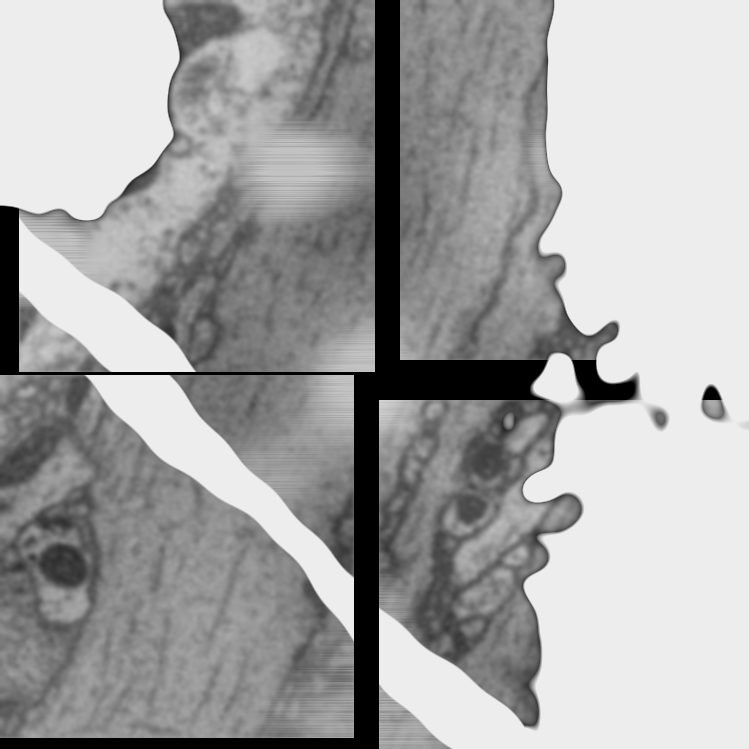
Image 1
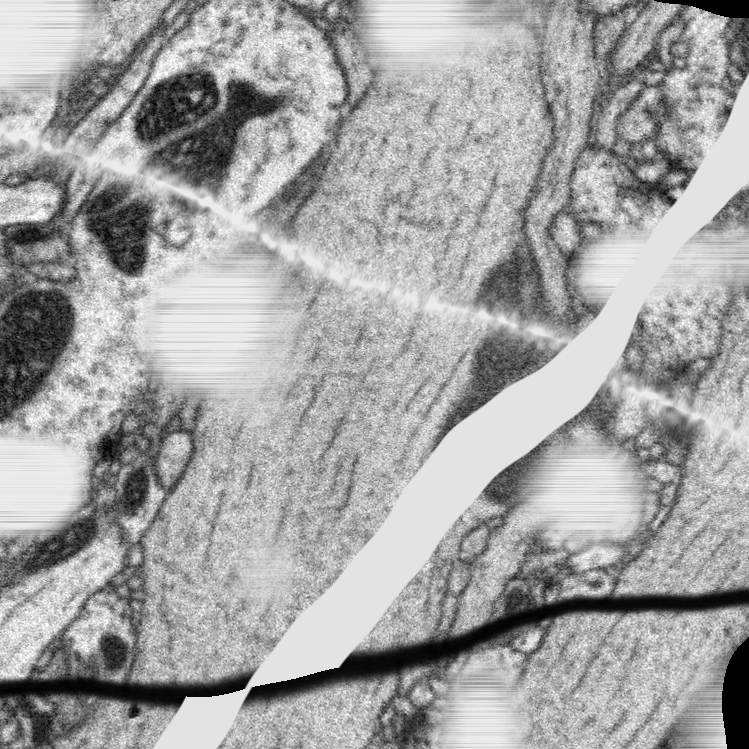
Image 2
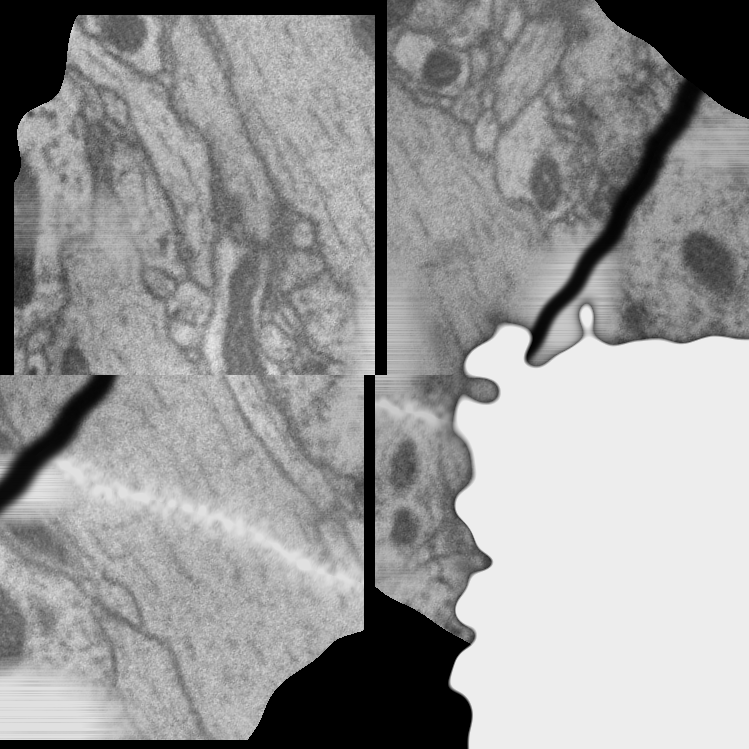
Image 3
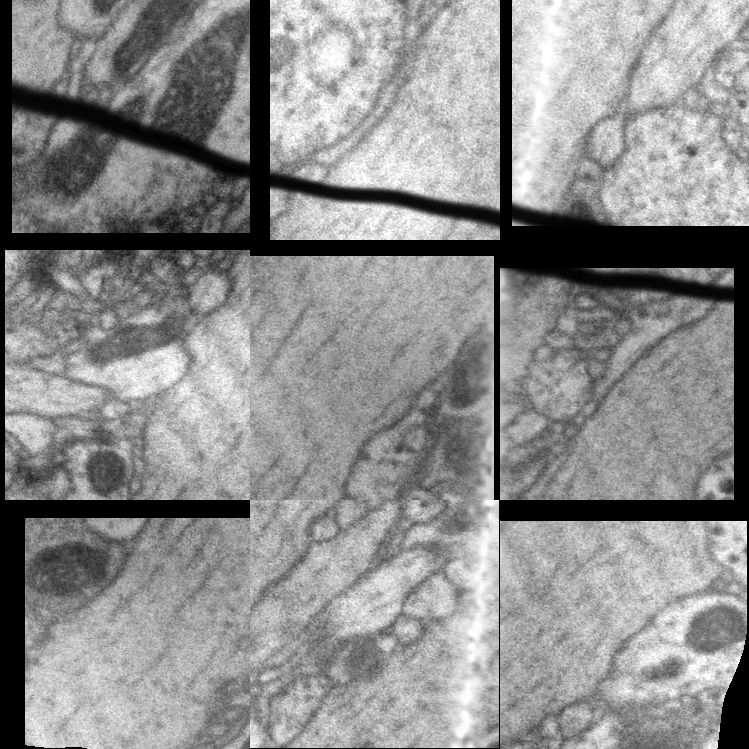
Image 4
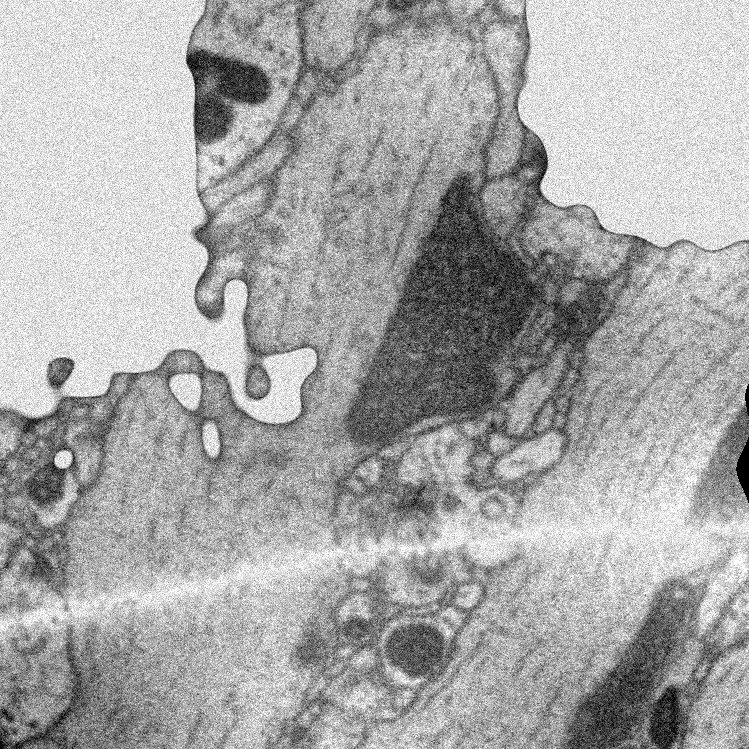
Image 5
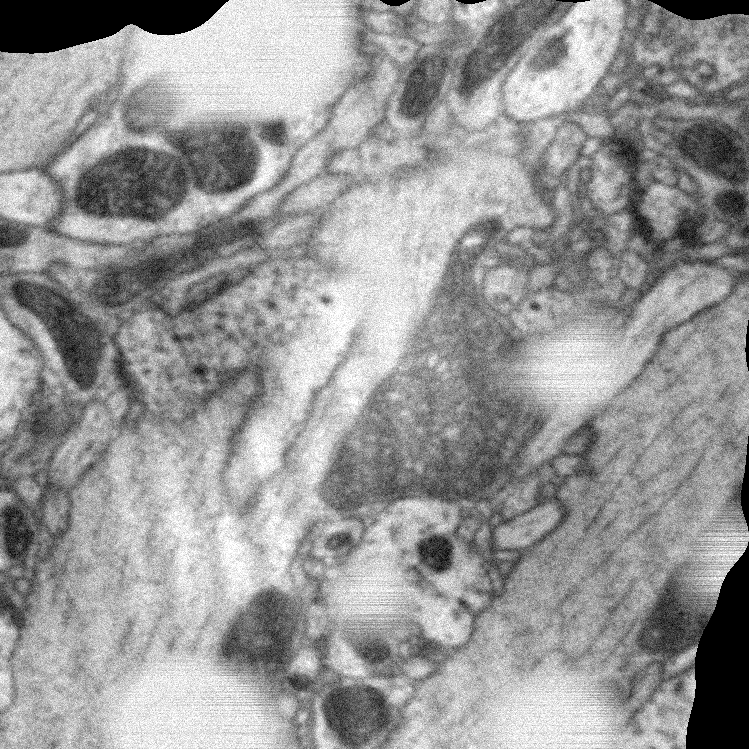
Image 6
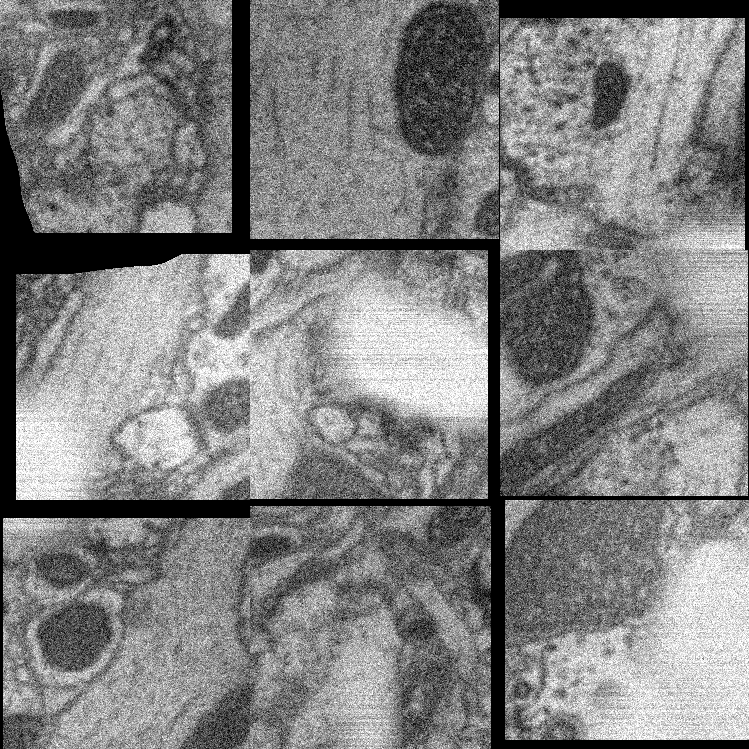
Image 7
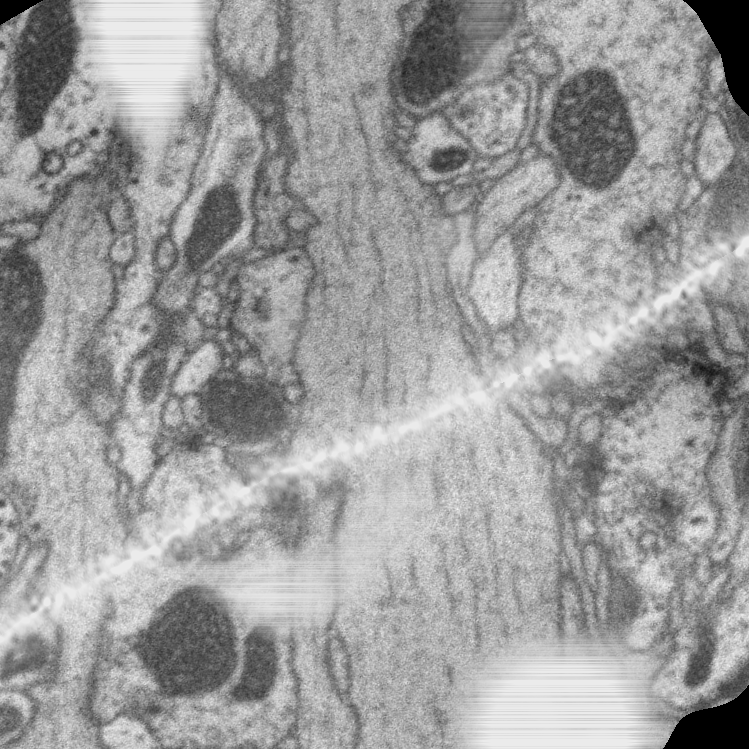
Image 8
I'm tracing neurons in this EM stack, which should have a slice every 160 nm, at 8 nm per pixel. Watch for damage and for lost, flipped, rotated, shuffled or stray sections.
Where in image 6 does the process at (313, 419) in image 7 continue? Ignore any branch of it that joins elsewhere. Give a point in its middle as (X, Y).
(504, 287)

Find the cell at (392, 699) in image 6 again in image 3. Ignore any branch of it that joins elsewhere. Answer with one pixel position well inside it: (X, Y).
(190, 302)

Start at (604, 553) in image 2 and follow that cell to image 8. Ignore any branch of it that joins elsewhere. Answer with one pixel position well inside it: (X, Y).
(202, 364)

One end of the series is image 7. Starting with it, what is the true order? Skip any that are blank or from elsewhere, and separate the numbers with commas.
7, 6, 5, 2, 1, 4, 3, 8

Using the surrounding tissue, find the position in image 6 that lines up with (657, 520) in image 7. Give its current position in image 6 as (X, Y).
(524, 405)

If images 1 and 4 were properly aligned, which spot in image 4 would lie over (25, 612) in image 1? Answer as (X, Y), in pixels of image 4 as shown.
(61, 533)

